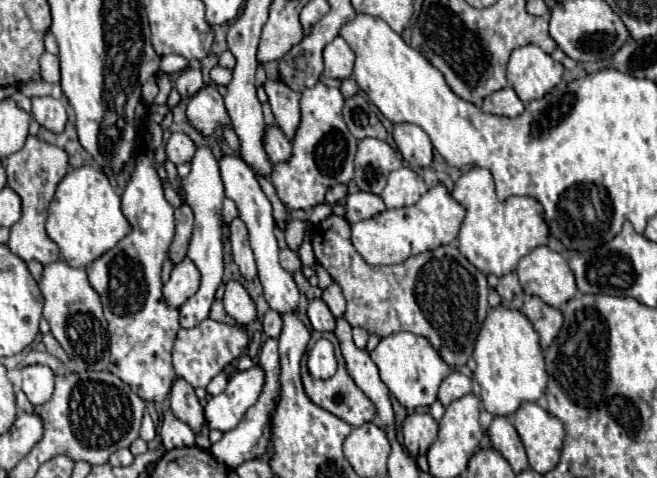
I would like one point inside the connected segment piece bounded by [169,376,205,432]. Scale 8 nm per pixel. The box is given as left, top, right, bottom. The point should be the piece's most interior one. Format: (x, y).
(184, 403)

